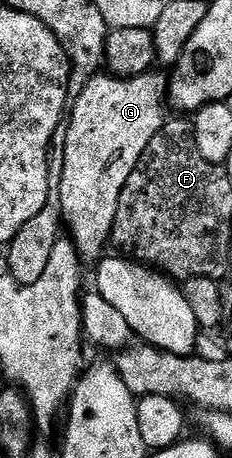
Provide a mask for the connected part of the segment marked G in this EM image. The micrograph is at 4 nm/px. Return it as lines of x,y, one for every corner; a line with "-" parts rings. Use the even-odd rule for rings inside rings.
151,71
135,77
96,75
86,84
84,91
77,93
69,106
68,124
64,129
64,171
58,190
65,232
70,232
67,233
69,240
74,242
83,262
97,263
107,252
124,183
128,183
128,175
132,175
136,163
140,163
148,143
152,143
168,120
168,77
165,72
158,72
162,71

